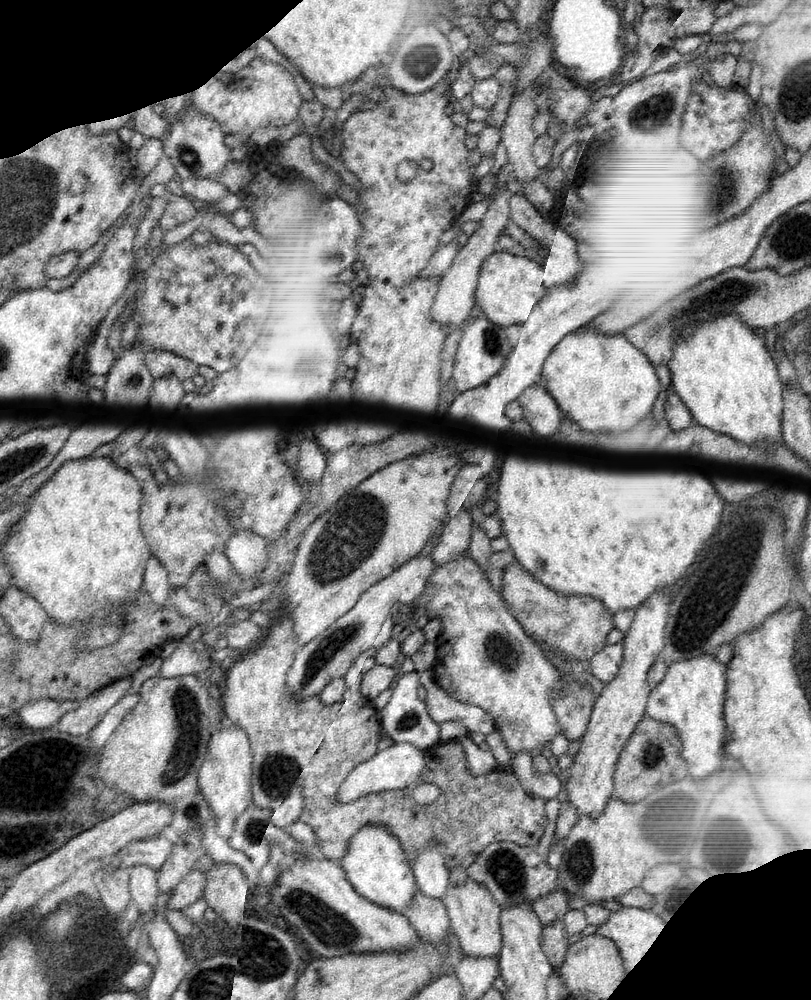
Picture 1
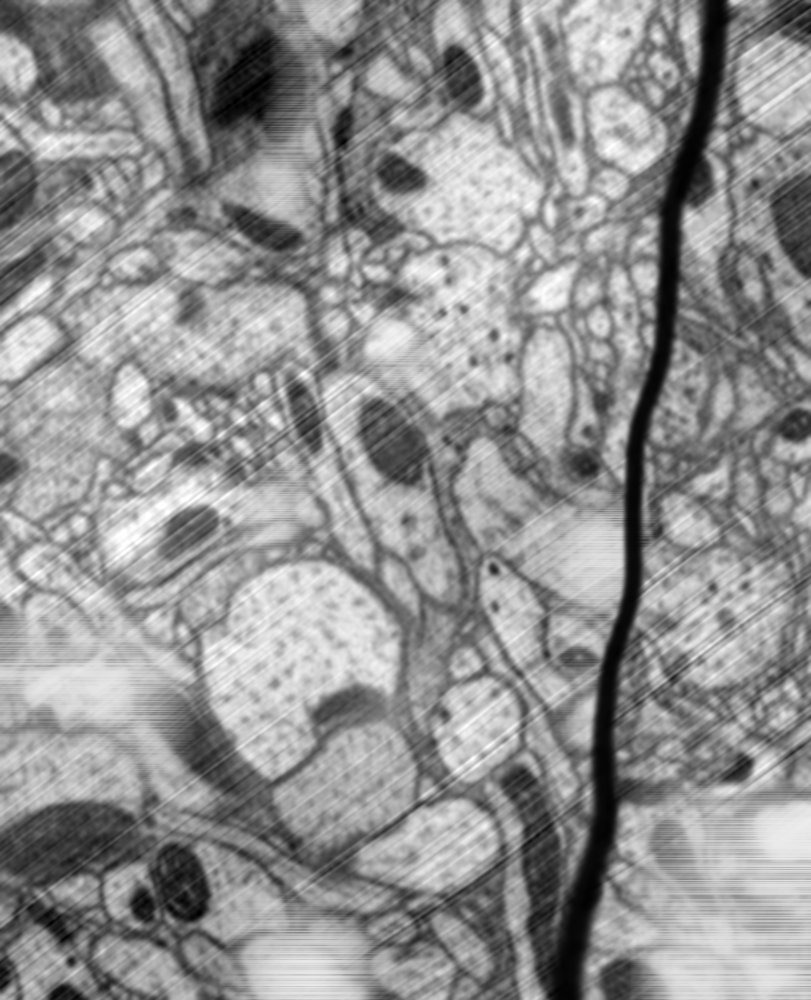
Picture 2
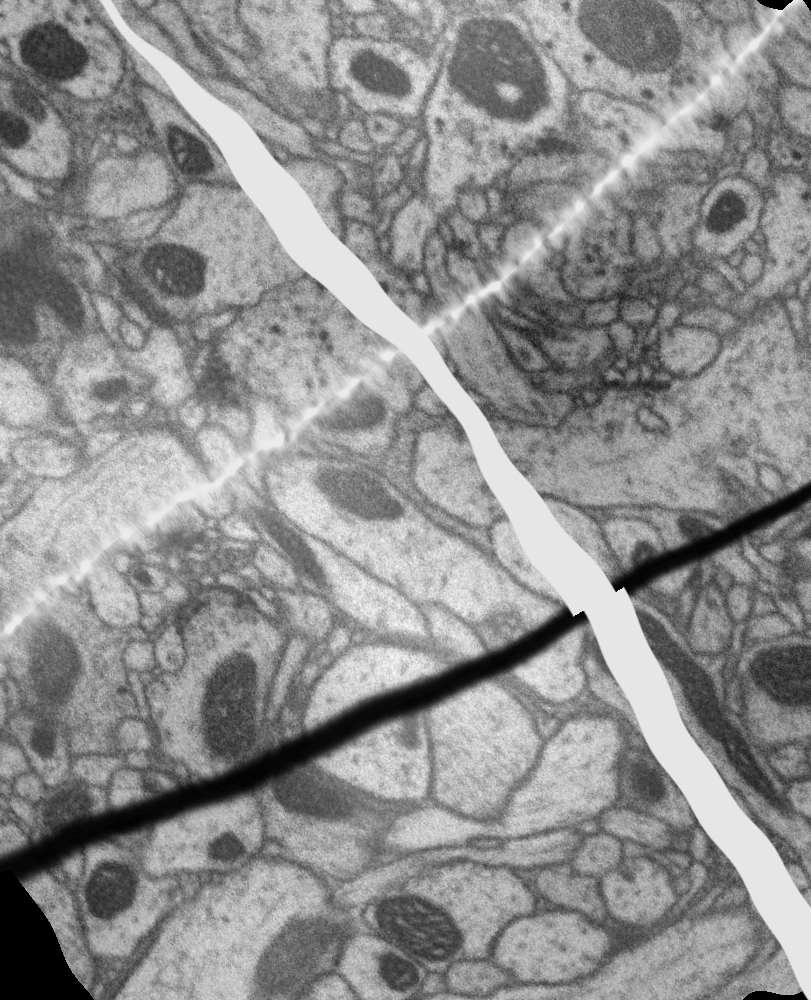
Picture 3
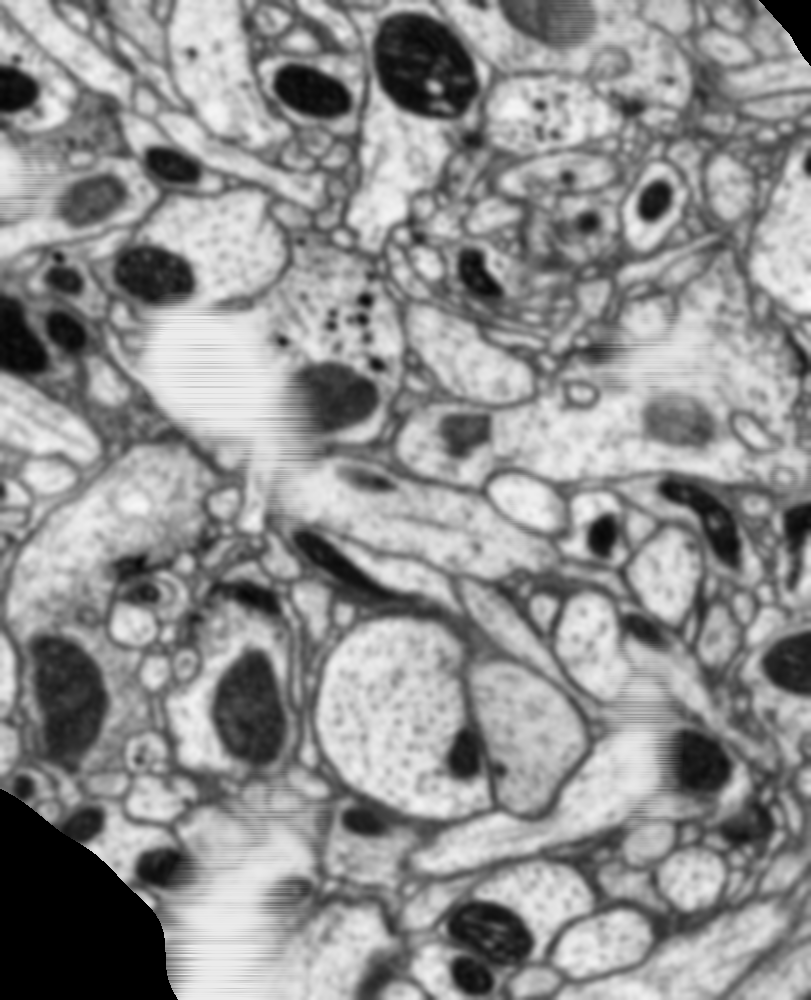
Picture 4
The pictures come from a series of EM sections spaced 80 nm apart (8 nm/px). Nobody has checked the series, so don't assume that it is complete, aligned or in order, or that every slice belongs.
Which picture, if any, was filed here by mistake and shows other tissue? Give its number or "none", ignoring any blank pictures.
none

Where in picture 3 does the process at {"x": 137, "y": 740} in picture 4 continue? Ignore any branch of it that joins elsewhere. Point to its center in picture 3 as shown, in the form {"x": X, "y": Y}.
{"x": 142, "y": 735}

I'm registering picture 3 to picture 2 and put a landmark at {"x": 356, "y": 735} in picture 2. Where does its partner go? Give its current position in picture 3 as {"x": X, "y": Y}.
{"x": 457, "y": 707}

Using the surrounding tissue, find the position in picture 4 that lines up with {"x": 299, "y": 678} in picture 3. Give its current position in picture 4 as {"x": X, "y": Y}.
{"x": 314, "y": 653}

